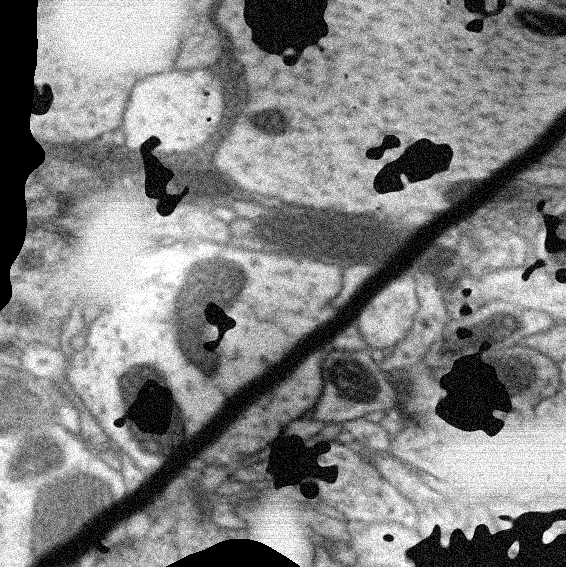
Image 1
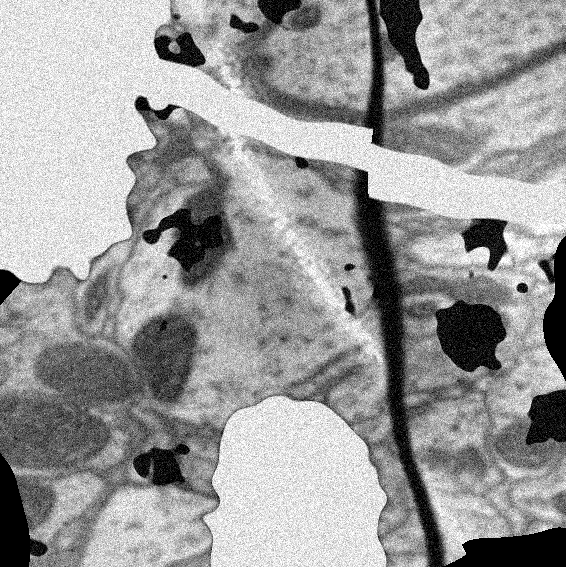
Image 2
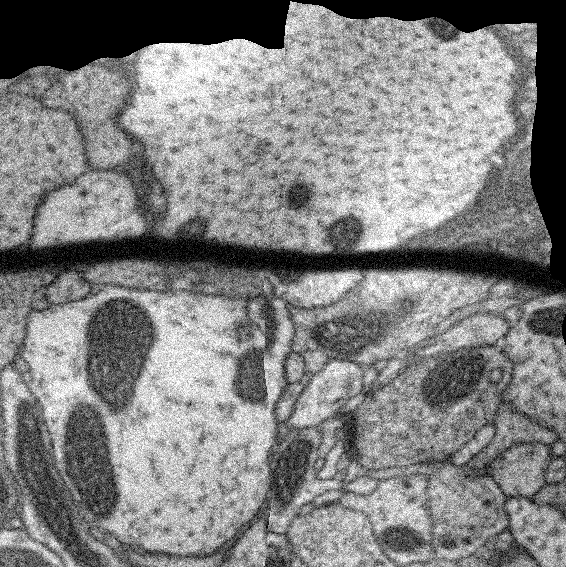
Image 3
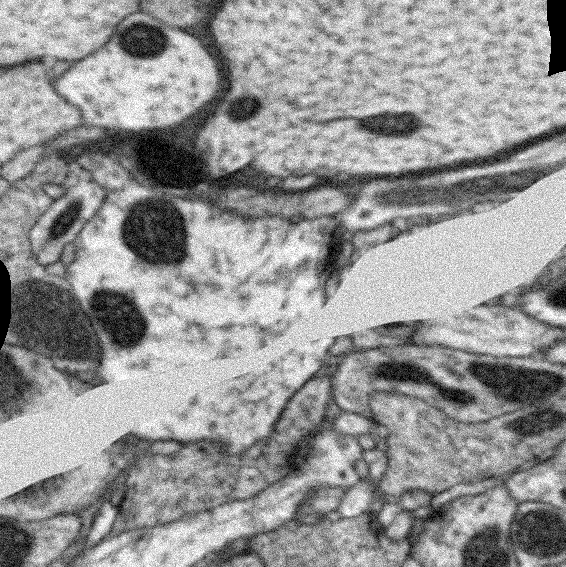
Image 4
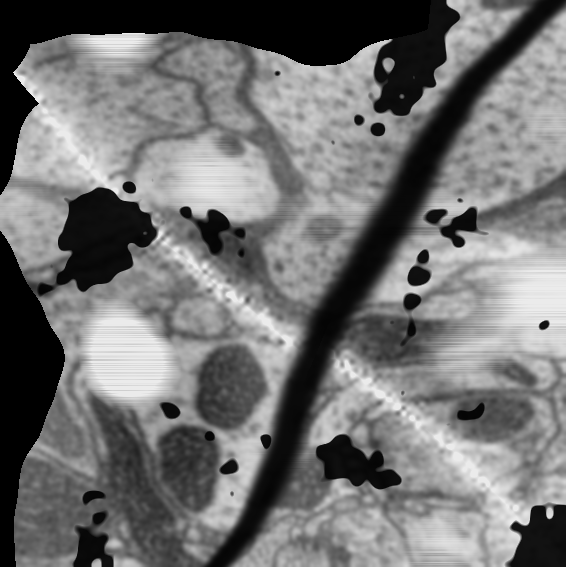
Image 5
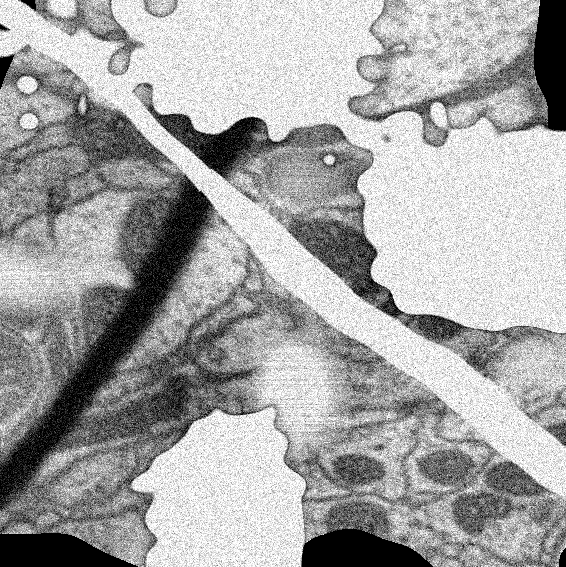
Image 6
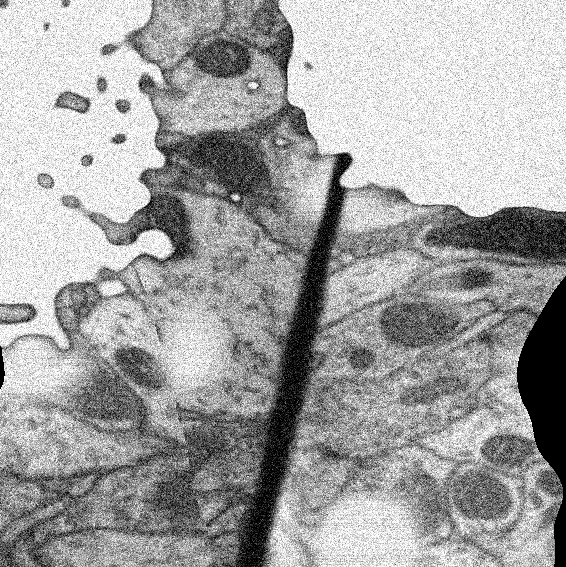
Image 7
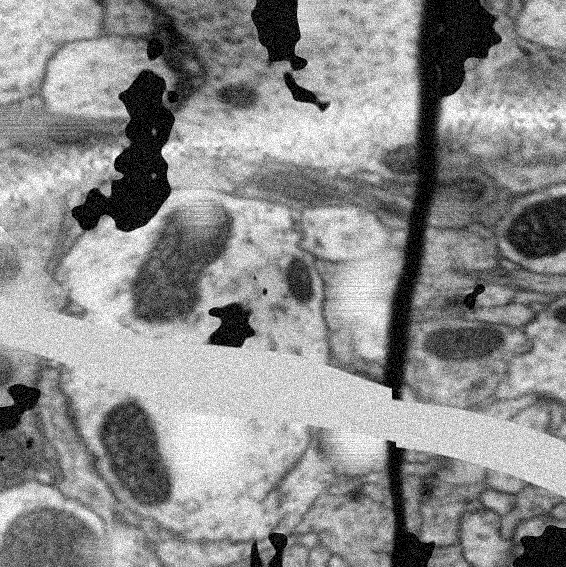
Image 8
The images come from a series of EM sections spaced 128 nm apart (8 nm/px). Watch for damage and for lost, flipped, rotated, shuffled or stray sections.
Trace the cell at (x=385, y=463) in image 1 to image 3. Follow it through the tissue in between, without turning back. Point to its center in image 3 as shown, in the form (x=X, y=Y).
(x=400, y=511)

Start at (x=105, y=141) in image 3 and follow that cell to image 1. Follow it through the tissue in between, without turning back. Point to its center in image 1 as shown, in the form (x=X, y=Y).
(x=190, y=10)

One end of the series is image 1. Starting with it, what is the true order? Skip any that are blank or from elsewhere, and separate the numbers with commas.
1, 8, 3, 5, 6, 2, 4, 7

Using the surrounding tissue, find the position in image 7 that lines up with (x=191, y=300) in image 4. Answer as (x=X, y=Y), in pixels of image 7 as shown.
(x=211, y=313)

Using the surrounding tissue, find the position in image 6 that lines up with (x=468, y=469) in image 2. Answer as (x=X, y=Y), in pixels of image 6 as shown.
(x=391, y=482)

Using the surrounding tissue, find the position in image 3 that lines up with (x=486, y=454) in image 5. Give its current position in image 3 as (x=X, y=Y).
(x=452, y=421)

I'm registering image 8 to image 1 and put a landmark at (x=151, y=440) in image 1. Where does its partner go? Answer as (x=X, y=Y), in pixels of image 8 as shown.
(x=131, y=494)

